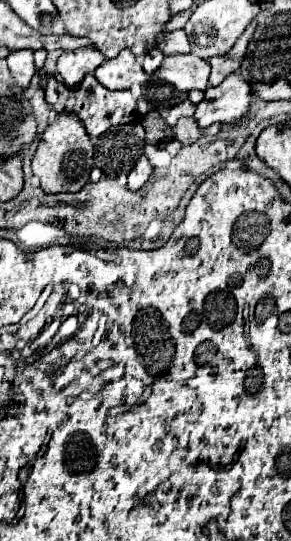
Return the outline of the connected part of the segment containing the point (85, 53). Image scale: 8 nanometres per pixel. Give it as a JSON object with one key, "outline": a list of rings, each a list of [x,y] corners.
{"outline":[[[84,46],[76,48],[74,52],[64,52],[58,58],[56,70],[62,76],[64,84],[74,88],[86,74],[92,74],[100,62],[104,62],[104,54],[96,50],[96,46]]]}

